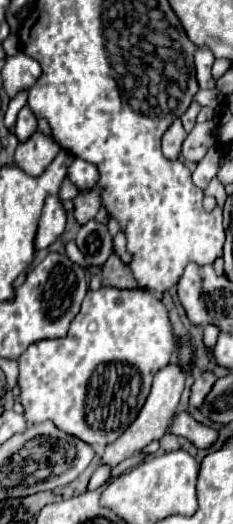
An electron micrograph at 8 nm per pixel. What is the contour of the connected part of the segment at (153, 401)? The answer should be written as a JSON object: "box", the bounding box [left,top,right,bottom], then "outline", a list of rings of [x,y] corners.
{"box":[102,363,186,467],"outline":[[[170,363],[170,365],[164,367],[162,371],[158,371],[156,377],[154,377],[154,383],[152,383],[152,391],[150,391],[150,395],[148,395],[148,399],[146,399],[146,403],[144,403],[144,407],[142,407],[138,419],[136,419],[114,443],[110,443],[110,445],[104,449],[102,463],[116,467],[116,465],[122,463],[124,459],[128,459],[128,457],[132,457],[134,453],[142,451],[148,443],[158,441],[158,439],[166,433],[166,429],[168,429],[168,425],[170,425],[170,421],[172,421],[172,417],[174,417],[174,413],[176,413],[176,407],[178,407],[178,403],[180,403],[180,395],[182,395],[182,391],[184,391],[184,383],[186,383],[186,375],[184,375],[184,371],[182,371],[178,365],[174,365],[174,363]]]}

